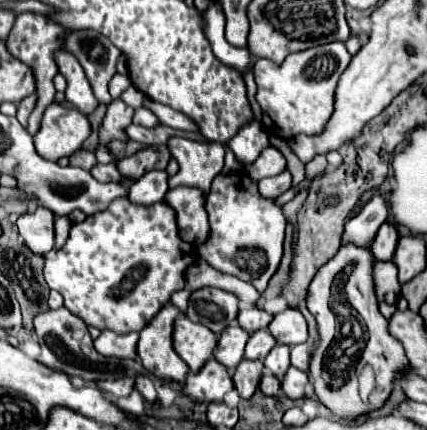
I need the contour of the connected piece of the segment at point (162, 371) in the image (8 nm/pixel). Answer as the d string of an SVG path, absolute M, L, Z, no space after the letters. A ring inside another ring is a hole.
M167 302L159 314L141 330L139 338L139 360L157 378L183 382L189 366L173 352L173 320L183 312Z

